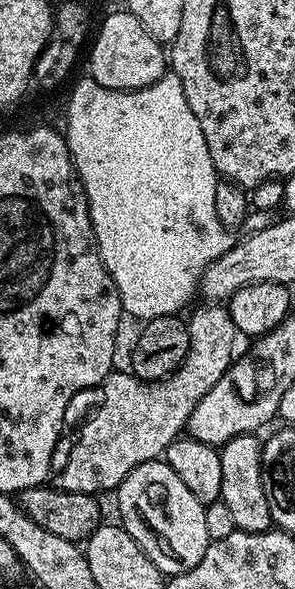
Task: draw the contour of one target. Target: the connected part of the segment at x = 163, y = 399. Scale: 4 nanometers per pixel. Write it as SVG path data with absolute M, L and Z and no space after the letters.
M205 303L202 309L193 313L193 318L188 318L189 327L189 354L178 369L160 379L142 379L132 372L120 373L114 371L105 378L100 386L99 393L102 393L101 406L93 413L93 418L81 429L81 438L73 445L69 455L77 459L77 465L71 463L65 465L58 475L57 481L60 487L67 493L87 493L90 495L101 495L104 489L116 490L121 480L127 476L135 467L139 467L148 461L156 461L162 456L161 453L170 448L178 437L182 436L183 430L188 426L191 411L219 383L219 379L229 370L234 360L233 340L239 337L228 308L221 303Z

